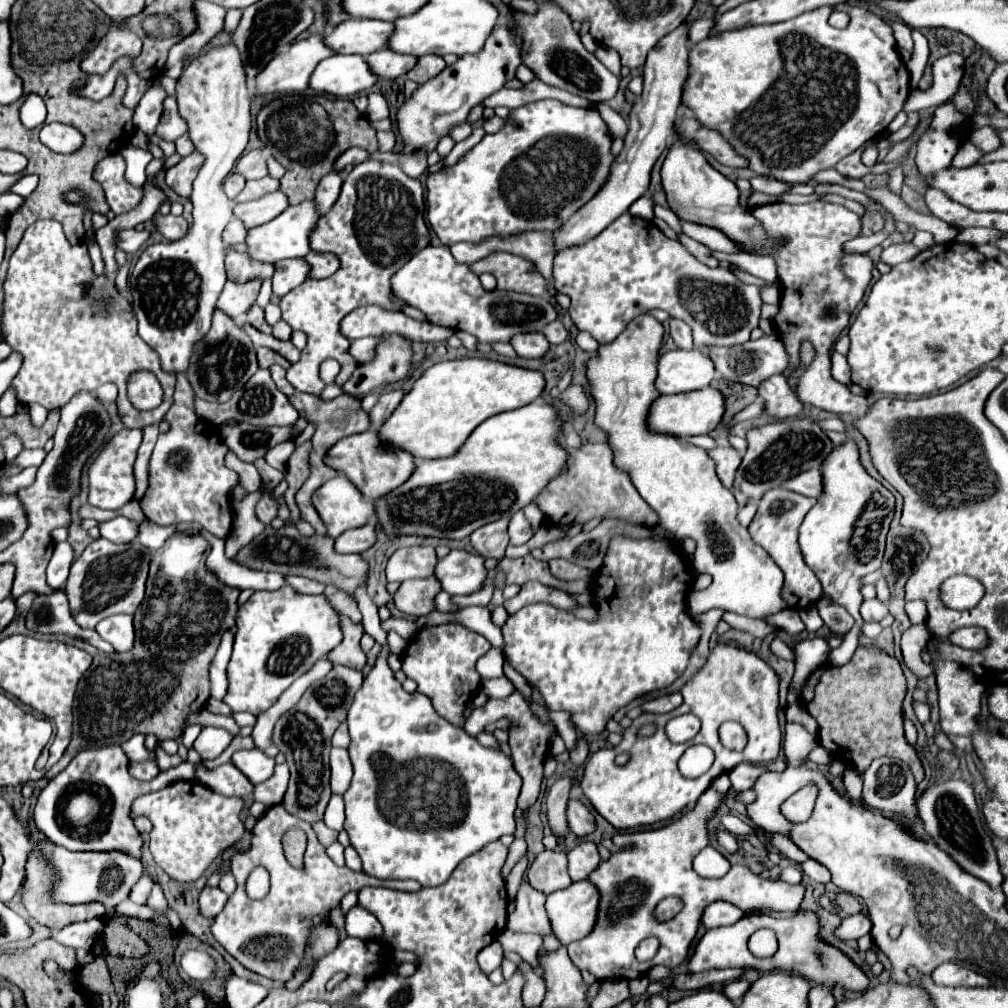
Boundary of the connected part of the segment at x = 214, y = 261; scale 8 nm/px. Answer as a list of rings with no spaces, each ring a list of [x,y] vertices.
[[[233,43],[215,45],[203,55],[193,57],[177,81],[175,99],[195,149],[205,155],[205,165],[191,193],[193,225],[179,241],[149,245],[139,255],[129,275],[129,287],[141,339],[159,353],[165,371],[179,373],[189,367],[193,343],[211,327],[217,297],[227,281],[223,265],[225,243],[221,241],[221,233],[233,217],[233,201],[223,193],[223,179],[233,171],[237,159],[245,151],[251,129],[245,67],[237,47],[233,47]]]

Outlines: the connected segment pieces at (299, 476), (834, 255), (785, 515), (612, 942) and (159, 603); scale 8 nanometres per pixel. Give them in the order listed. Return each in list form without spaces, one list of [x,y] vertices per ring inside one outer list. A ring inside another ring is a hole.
[[[308,440],[297,447],[288,460],[287,469],[289,470],[286,471],[285,476],[288,488],[284,493],[284,498],[290,510],[290,517],[288,521],[283,521],[278,517],[273,519],[271,526],[275,529],[280,529],[285,526],[287,522],[296,523],[300,519],[300,511],[295,502],[295,494],[310,475],[310,465],[308,461],[311,449],[311,440]]]
[[[813,201],[805,205],[767,203],[761,207],[753,207],[749,213],[761,223],[767,237],[775,239],[777,243],[775,247],[747,251],[741,243],[735,243],[719,229],[689,221],[683,221],[681,227],[685,235],[697,239],[699,243],[707,245],[713,251],[765,255],[775,259],[781,283],[781,301],[779,311],[771,321],[777,327],[781,341],[785,343],[785,351],[789,351],[789,371],[783,371],[781,375],[789,379],[801,369],[801,345],[809,341],[815,349],[815,357],[797,379],[799,399],[807,405],[825,409],[825,385],[827,385],[831,413],[851,413],[855,417],[861,417],[861,413],[867,413],[867,399],[853,395],[843,383],[835,385],[839,381],[835,381],[831,375],[831,353],[829,353],[839,333],[849,325],[851,313],[863,299],[863,293],[871,281],[872,259],[865,254],[843,251],[843,245],[861,233],[859,217],[843,205],[823,201]]]
[[[783,487],[771,489],[763,495],[763,499],[759,503],[759,511],[757,511],[753,523],[749,525],[749,533],[751,533],[753,541],[757,545],[761,545],[783,571],[783,575],[785,575],[783,597],[789,603],[789,609],[795,609],[795,611],[815,605],[817,599],[821,597],[821,583],[817,581],[815,573],[805,565],[803,555],[799,551],[799,543],[797,543],[799,525],[803,523],[803,519],[809,513],[809,509],[813,507],[813,503],[817,503],[817,499],[809,499],[805,495],[793,493]]]
[[[707,789],[699,797],[697,807],[687,815],[683,815],[681,819],[673,821],[671,825],[651,831],[629,833],[629,835],[617,833],[613,837],[615,847],[633,843],[633,849],[611,853],[611,857],[607,861],[601,861],[597,871],[589,875],[589,881],[597,887],[601,899],[599,899],[597,921],[589,937],[567,945],[569,957],[577,967],[595,973],[599,981],[611,977],[621,977],[621,979],[641,977],[651,967],[655,967],[655,963],[647,963],[647,965],[639,963],[633,951],[639,945],[639,941],[655,935],[661,943],[659,965],[673,969],[685,961],[691,941],[697,933],[697,925],[703,915],[703,909],[719,899],[733,903],[743,911],[749,909],[797,911],[799,909],[805,895],[803,885],[787,885],[781,881],[761,879],[759,875],[751,873],[747,867],[741,865],[733,865],[729,873],[723,875],[721,879],[705,879],[693,871],[691,867],[693,857],[709,845],[709,837],[711,837],[705,821],[713,815],[713,811],[719,807],[723,799],[725,799],[723,793],[717,793],[715,789]],[[663,897],[679,897],[683,901],[681,913],[669,921],[655,919],[655,907]]]
[[[191,529],[171,535],[165,545],[153,553],[147,593],[135,611],[135,647],[129,653],[111,655],[97,649],[89,651],[93,655],[93,665],[85,673],[81,681],[83,685],[79,685],[77,689],[77,699],[73,705],[73,739],[65,749],[65,755],[45,773],[45,779],[53,779],[53,775],[59,775],[69,765],[73,755],[79,753],[81,745],[87,749],[121,745],[125,743],[125,739],[131,739],[137,733],[153,733],[159,741],[175,739],[181,733],[181,723],[185,715],[191,713],[197,699],[199,709],[205,707],[209,699],[209,689],[201,687],[209,687],[209,663],[213,661],[223,633],[235,625],[237,597],[241,593],[239,589],[221,583],[213,573],[207,571],[207,547],[209,543],[203,539],[203,535]]]

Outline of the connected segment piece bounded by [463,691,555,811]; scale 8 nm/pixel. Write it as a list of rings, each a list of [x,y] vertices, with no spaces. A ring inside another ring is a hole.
[[[515,691],[511,697],[507,699],[489,699],[485,703],[485,707],[481,709],[475,709],[469,719],[465,721],[465,731],[467,735],[473,735],[477,737],[479,733],[485,731],[487,725],[495,723],[497,719],[501,717],[507,717],[515,723],[515,727],[511,729],[509,733],[509,747],[511,747],[511,753],[513,753],[513,765],[515,765],[515,771],[521,775],[522,787],[517,800],[517,806],[519,809],[529,809],[533,803],[538,799],[541,790],[541,781],[543,781],[543,761],[549,753],[549,735],[551,731],[555,729],[553,725],[543,725],[527,707],[523,695],[519,691]]]

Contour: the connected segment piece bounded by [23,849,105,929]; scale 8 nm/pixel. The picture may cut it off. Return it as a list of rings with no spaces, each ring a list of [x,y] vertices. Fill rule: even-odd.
[[[33,849],[29,855],[29,861],[27,861],[27,885],[25,885],[25,893],[23,893],[23,903],[25,903],[27,911],[31,913],[31,917],[37,919],[41,925],[47,925],[51,929],[63,929],[69,923],[87,921],[87,919],[93,919],[93,917],[99,917],[101,913],[105,913],[103,903],[81,903],[81,905],[53,903],[53,897],[49,895],[49,887],[53,887],[53,879],[55,879],[53,865],[49,863],[49,859],[45,859],[41,855],[39,849]]]

